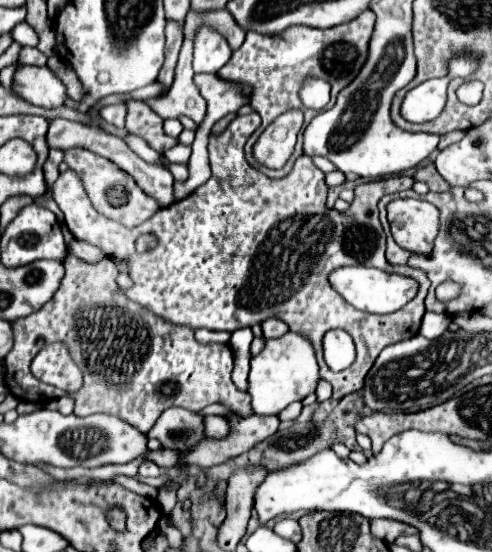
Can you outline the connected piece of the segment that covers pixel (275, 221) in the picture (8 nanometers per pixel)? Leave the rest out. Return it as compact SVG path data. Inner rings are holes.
M254 112L236 116L224 132L210 134L210 180L184 200L158 210L138 228L128 230L98 214L86 196L82 180L72 170L58 176L52 186L52 198L62 210L64 222L74 238L98 246L104 254L130 260L134 286L124 290L130 300L140 302L168 322L190 328L234 332L260 324L266 318L280 318L290 324L292 332L312 340L320 376L332 384L332 398L340 400L364 386L364 378L382 348L418 334L430 280L424 270L388 264L384 256L386 236L378 220L380 198L412 188L414 180L396 176L358 184L348 212L330 210L326 206L328 186L324 172L314 166L310 156L300 156L292 172L284 178L268 178L246 162L244 144L258 126L260 116ZM298 214L304 214L304 222L292 222ZM142 234L154 234L156 248L138 254L134 244ZM352 264L368 264L416 278L422 292L394 314L378 316L360 312L334 292L328 281L332 271ZM332 328L346 330L356 344L356 360L352 368L342 372L332 372L322 358L322 338Z

